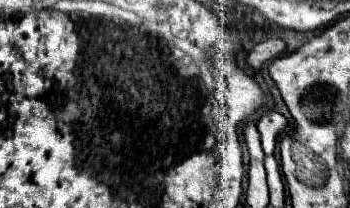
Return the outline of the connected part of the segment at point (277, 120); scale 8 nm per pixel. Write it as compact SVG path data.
M267 111L257 121L257 131L261 135L261 147L265 155L273 155L277 137L287 129L287 119L277 111Z

